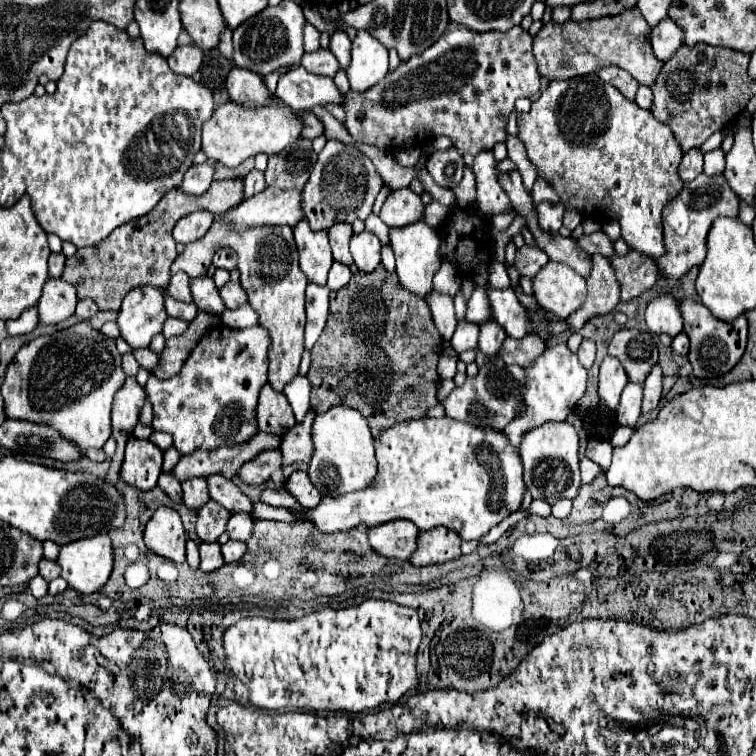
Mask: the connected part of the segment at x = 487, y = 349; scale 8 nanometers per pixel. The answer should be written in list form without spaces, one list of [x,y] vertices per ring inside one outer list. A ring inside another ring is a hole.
[[[486,321],[486,323],[478,323],[480,327],[480,337],[478,337],[478,349],[484,355],[494,357],[496,349],[500,349],[500,345],[504,343],[504,329],[500,329],[500,325],[496,325],[494,321]]]

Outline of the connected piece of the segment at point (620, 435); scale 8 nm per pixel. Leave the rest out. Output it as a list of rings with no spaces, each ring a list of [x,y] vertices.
[[[620,425],[620,427],[616,429],[614,437],[612,437],[612,445],[614,445],[614,447],[620,447],[620,445],[626,445],[632,433],[634,433],[634,427],[624,427],[624,425]]]

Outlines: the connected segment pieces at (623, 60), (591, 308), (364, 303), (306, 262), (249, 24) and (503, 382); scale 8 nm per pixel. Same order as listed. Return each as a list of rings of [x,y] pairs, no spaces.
[[[636,7],[602,19],[568,19],[566,23],[548,21],[534,39],[534,57],[538,61],[540,75],[550,81],[572,79],[578,75],[594,73],[604,65],[616,65],[628,71],[638,83],[650,87],[664,63],[656,61],[648,49],[648,29],[650,25],[644,21],[644,17],[640,17]]]
[[[592,255],[592,271],[586,277],[588,283],[588,297],[580,305],[580,309],[570,315],[570,327],[572,331],[578,331],[584,327],[586,321],[590,321],[596,315],[604,315],[614,311],[620,299],[620,285],[614,277],[614,269],[610,267],[608,259],[602,255]]]
[[[382,263],[372,273],[358,271],[344,289],[330,293],[328,325],[312,347],[312,365],[308,371],[308,379],[312,383],[312,409],[316,413],[324,413],[336,405],[348,405],[370,419],[372,435],[380,433],[380,429],[386,429],[388,425],[394,425],[396,421],[424,417],[428,407],[438,403],[436,381],[440,381],[440,377],[436,373],[436,363],[440,351],[442,337],[434,327],[426,301],[420,301],[420,297],[408,293],[398,283],[396,273],[388,273]]]
[[[302,219],[294,227],[294,237],[300,253],[300,269],[308,281],[326,285],[328,269],[332,265],[332,251],[328,245],[328,231],[312,231],[308,221]]]
[[[282,1],[276,7],[266,7],[258,15],[250,17],[242,25],[238,25],[234,33],[234,63],[238,67],[256,71],[260,75],[268,75],[286,65],[300,65],[304,55],[304,41],[302,41],[302,27],[306,19],[298,3]]]
[[[494,357],[490,363],[478,369],[476,377],[466,377],[462,387],[454,387],[452,393],[444,401],[440,401],[440,405],[452,419],[504,429],[508,421],[512,421],[512,413],[516,413],[516,393],[520,389],[520,381],[524,381],[524,369],[520,369],[518,365],[506,365],[498,357]]]

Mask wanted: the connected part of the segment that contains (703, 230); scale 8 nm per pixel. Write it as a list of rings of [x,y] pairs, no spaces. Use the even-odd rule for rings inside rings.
[[[700,173],[694,181],[684,183],[682,191],[664,207],[662,225],[664,225],[664,247],[666,251],[656,257],[656,267],[660,277],[680,279],[692,267],[698,267],[706,257],[706,235],[716,217],[738,217],[738,203],[740,199],[730,189],[728,181],[722,175],[708,177]]]

